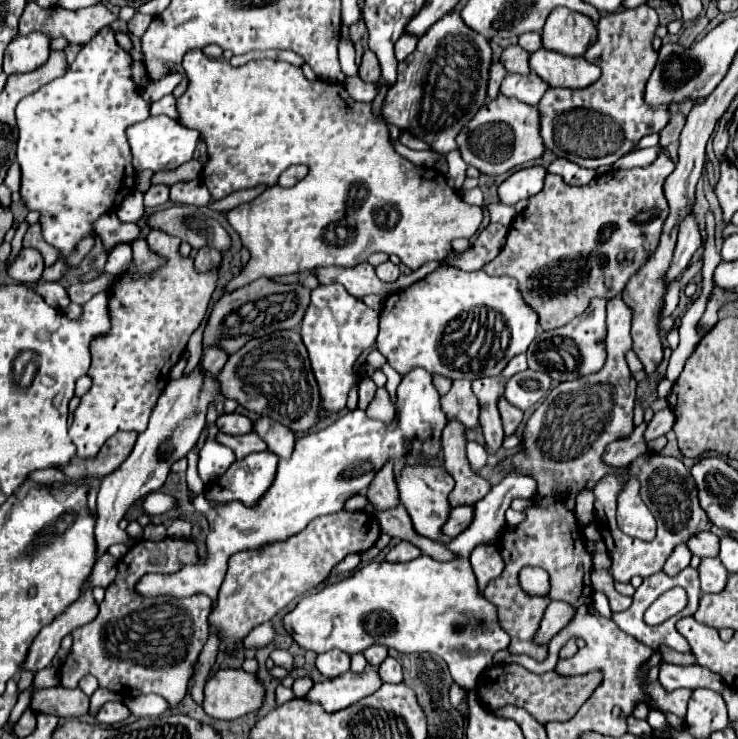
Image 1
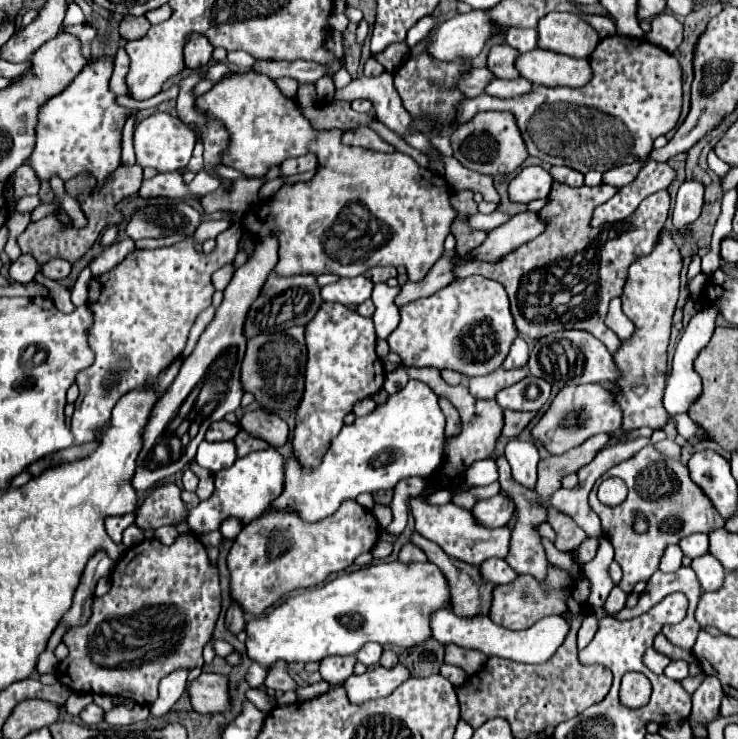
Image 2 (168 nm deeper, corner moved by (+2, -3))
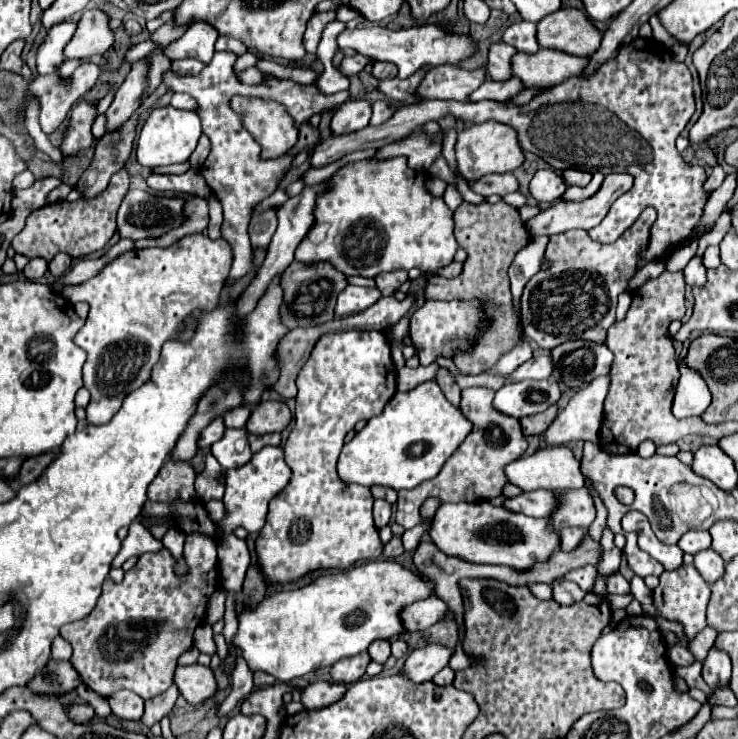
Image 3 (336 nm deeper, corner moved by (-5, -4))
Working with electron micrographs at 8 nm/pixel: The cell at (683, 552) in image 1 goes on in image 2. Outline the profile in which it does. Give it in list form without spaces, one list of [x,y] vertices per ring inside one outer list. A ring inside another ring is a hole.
[[[678,545],[668,547],[668,551],[664,553],[664,557],[660,561],[660,571],[664,571],[664,573],[676,573],[682,567],[682,557],[684,557],[684,553],[680,551]]]

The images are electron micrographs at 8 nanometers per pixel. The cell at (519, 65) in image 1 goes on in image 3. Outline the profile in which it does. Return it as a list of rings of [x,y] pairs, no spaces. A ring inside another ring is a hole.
[[[497,42],[489,48],[489,62],[487,62],[487,72],[493,80],[507,80],[511,78],[511,56],[517,50],[511,48],[509,44]]]

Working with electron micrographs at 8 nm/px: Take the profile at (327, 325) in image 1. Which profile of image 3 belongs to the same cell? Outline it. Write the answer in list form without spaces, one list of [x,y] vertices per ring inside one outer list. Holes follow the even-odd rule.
[[[351,330],[339,334],[321,336],[315,344],[309,360],[297,376],[297,408],[295,426],[283,446],[285,462],[293,476],[269,504],[267,524],[257,538],[257,558],[263,574],[269,582],[295,582],[303,574],[331,568],[345,570],[363,560],[377,560],[383,554],[383,544],[379,540],[379,530],[373,524],[373,494],[367,486],[345,484],[337,474],[337,458],[341,454],[345,436],[359,420],[369,420],[383,412],[385,404],[397,392],[395,364],[391,360],[391,346],[383,332],[371,330]]]

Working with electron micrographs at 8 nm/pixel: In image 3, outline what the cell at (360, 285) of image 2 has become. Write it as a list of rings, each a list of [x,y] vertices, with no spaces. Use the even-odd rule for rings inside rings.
[[[347,286],[335,304],[337,316],[349,316],[367,310],[381,298],[381,292],[377,288],[361,288],[361,286]]]

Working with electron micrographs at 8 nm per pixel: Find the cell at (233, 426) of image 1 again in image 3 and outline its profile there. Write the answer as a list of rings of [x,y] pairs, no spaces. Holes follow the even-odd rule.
[[[215,418],[209,422],[209,426],[205,426],[197,438],[197,446],[199,448],[209,448],[213,442],[221,440],[223,438],[223,432],[225,432],[225,424],[223,424],[223,418]]]

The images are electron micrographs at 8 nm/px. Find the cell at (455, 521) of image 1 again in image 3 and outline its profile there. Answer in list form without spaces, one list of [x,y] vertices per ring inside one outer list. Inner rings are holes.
[[[535,490],[535,492],[523,492],[521,496],[509,498],[505,502],[507,508],[513,508],[513,512],[523,512],[527,516],[535,516],[535,518],[543,518],[543,516],[551,516],[557,508],[559,500],[555,492],[547,492],[547,490]]]

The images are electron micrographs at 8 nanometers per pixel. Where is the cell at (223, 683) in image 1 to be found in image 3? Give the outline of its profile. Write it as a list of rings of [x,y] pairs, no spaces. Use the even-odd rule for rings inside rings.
[[[201,664],[177,666],[173,682],[179,688],[179,694],[193,706],[211,698],[217,690],[213,670]]]

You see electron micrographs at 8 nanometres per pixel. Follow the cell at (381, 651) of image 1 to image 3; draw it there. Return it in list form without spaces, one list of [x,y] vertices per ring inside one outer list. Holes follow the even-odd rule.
[[[375,640],[375,642],[371,642],[371,646],[369,646],[369,656],[371,656],[375,662],[385,664],[385,660],[391,656],[389,640]]]

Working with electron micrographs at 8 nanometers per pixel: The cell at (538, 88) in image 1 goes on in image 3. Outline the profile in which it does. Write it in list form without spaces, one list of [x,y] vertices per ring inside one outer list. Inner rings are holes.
[[[515,76],[509,80],[503,80],[503,82],[493,82],[487,78],[475,92],[469,94],[469,102],[479,102],[479,100],[503,102],[503,100],[509,100],[511,96],[515,96],[515,92],[519,92],[519,88],[523,88],[523,84]]]

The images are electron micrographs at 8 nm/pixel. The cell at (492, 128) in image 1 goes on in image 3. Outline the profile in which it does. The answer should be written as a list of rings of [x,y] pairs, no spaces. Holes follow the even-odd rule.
[[[483,122],[483,124],[471,124],[471,128],[465,128],[457,136],[455,144],[455,158],[457,158],[457,170],[461,178],[467,182],[479,180],[485,174],[505,174],[513,172],[523,164],[523,150],[519,148],[517,136],[511,132],[511,128],[499,124],[499,122]]]

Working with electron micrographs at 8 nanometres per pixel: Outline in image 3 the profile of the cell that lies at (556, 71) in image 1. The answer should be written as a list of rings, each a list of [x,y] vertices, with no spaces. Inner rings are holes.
[[[541,48],[535,54],[517,52],[511,58],[513,76],[517,76],[527,88],[555,86],[571,76],[581,76],[585,66],[587,66],[587,58],[579,58],[547,48]]]

